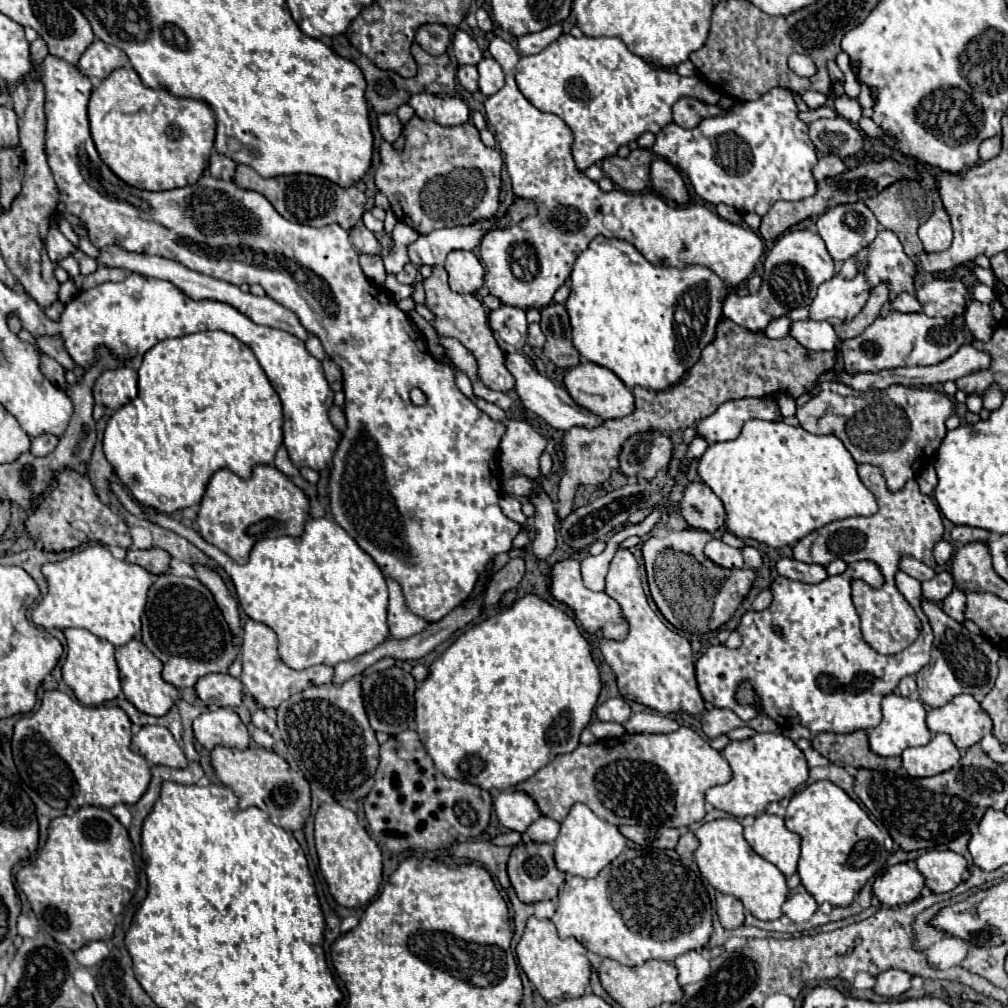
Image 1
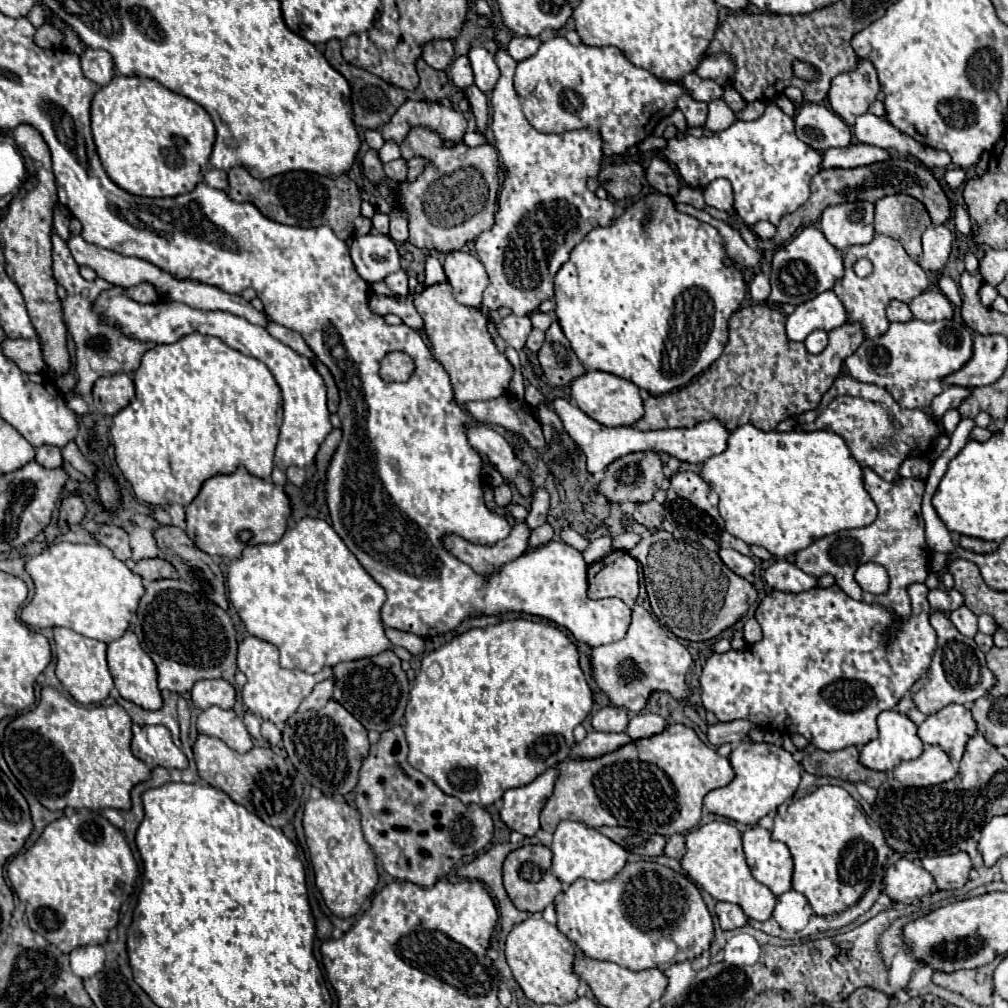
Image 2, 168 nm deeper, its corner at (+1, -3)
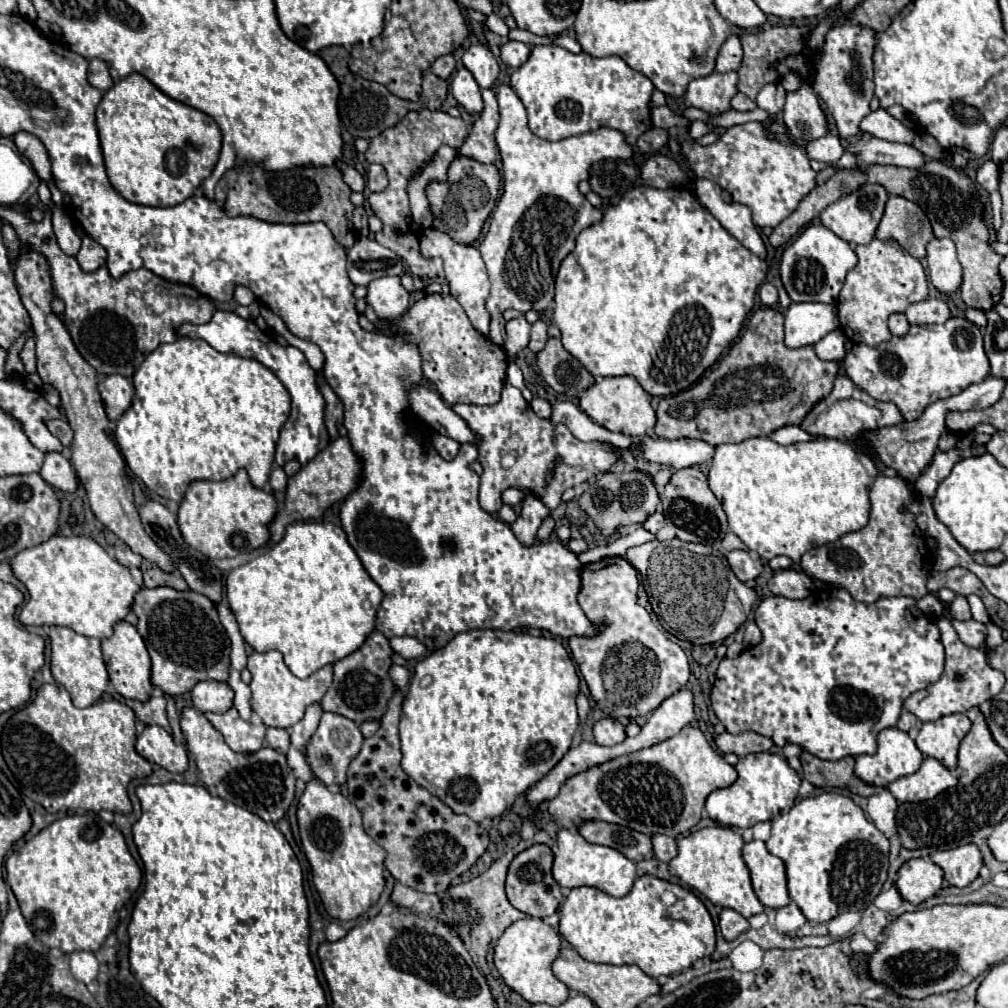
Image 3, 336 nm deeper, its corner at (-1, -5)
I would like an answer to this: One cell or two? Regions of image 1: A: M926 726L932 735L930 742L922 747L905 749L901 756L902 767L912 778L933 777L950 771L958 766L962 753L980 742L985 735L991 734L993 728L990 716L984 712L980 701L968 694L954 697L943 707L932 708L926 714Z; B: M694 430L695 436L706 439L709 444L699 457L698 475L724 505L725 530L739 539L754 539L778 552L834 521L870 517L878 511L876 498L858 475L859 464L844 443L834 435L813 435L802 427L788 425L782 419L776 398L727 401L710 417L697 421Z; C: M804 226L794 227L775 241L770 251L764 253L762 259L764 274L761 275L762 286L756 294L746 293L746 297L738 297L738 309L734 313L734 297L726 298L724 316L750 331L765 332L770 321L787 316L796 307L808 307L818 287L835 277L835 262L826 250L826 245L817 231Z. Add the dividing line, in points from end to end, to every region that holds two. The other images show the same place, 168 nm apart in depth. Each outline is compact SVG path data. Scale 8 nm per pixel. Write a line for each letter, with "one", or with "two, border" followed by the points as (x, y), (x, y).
A: two, border (932, 735), (944, 732), (962, 752)
B: two, border (782, 420), (750, 418), (732, 440), (709, 444)
C: one

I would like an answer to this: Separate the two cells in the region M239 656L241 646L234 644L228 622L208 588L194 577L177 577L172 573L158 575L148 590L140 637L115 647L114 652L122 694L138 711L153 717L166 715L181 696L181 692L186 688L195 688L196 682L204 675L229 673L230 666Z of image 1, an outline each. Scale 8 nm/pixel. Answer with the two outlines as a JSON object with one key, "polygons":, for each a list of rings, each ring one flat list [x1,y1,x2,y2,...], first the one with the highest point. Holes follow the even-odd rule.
{"polygons":[[[172,573,158,575,148,590,139,638,143,645,162,661,162,679,177,687,180,692,186,688,195,688,196,682,204,675,229,673,230,666,241,656,241,646,234,644,228,622,208,588,194,577,177,577]],[[140,638,131,639,125,645,115,647,114,658,122,686,122,694,141,713,160,717,166,715,181,696,180,690,162,679,163,664,143,645]]]}

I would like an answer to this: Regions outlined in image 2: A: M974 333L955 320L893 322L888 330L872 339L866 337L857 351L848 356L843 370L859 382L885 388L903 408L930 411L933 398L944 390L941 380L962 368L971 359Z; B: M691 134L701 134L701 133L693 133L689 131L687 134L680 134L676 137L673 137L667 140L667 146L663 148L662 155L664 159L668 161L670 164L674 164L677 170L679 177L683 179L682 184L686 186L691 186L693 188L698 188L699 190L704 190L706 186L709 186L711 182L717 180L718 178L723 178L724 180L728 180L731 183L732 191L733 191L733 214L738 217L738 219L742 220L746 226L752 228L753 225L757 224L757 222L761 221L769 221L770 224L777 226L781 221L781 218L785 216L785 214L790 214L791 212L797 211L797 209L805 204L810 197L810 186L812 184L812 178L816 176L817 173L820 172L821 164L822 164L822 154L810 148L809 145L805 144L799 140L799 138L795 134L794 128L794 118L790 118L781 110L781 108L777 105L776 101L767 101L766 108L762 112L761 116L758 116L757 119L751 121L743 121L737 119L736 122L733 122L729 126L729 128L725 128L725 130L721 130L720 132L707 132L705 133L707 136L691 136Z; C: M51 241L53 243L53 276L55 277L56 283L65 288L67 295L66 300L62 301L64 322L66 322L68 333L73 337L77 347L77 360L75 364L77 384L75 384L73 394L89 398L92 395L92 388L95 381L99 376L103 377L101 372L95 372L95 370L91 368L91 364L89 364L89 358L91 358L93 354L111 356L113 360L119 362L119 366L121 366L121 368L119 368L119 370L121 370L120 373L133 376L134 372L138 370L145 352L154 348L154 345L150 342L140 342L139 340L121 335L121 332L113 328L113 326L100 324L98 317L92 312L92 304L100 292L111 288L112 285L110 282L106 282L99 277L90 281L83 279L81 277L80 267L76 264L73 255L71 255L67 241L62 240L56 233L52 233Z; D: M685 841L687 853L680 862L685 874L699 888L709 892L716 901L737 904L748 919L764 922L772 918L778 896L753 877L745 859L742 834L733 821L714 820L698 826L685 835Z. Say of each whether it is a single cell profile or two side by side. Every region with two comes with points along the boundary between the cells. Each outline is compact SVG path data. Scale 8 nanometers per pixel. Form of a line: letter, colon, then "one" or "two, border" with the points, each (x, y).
A: one
B: one
C: one
D: one

